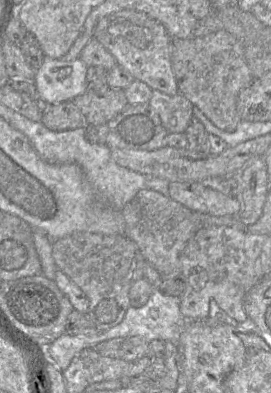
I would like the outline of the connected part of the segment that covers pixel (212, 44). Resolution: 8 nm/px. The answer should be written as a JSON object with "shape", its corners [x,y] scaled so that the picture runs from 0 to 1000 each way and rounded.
{"shape":[[[827,76],[720,97],[635,99],[631,158],[661,237],[686,247],[712,270],[727,270],[808,328],[838,336],[871,331],[889,308],[875,285],[875,247],[937,204],[878,99]]]}

